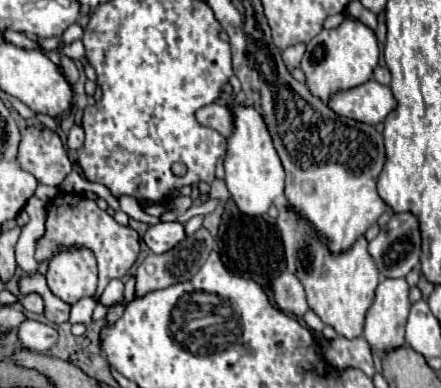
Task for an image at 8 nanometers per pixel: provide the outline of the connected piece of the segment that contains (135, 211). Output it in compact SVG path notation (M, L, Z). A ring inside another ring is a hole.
M121 197L121 199L119 199L119 205L121 205L121 211L125 211L125 213L127 213L131 219L135 219L135 221L141 221L141 223L147 223L147 225L157 225L157 223L161 223L159 217L147 215L133 197Z

